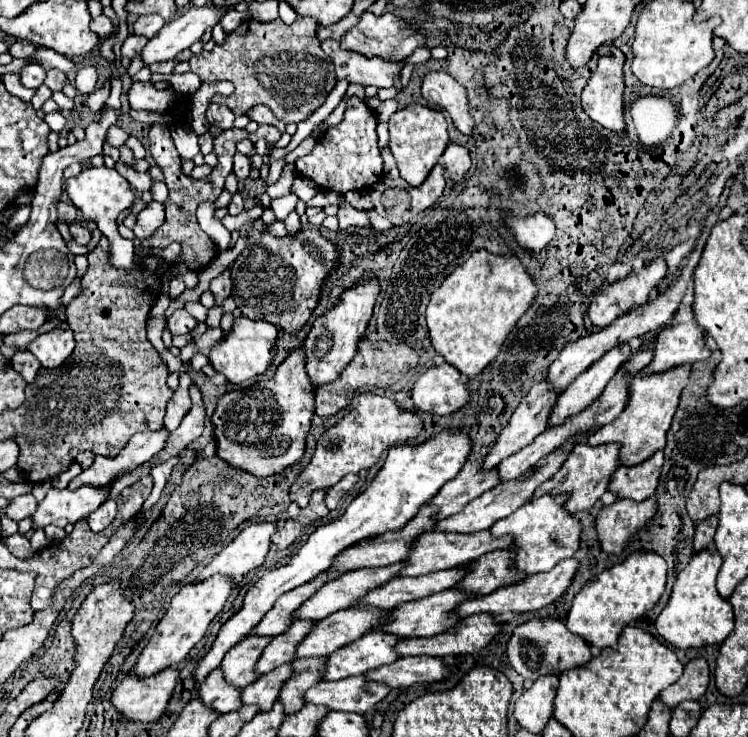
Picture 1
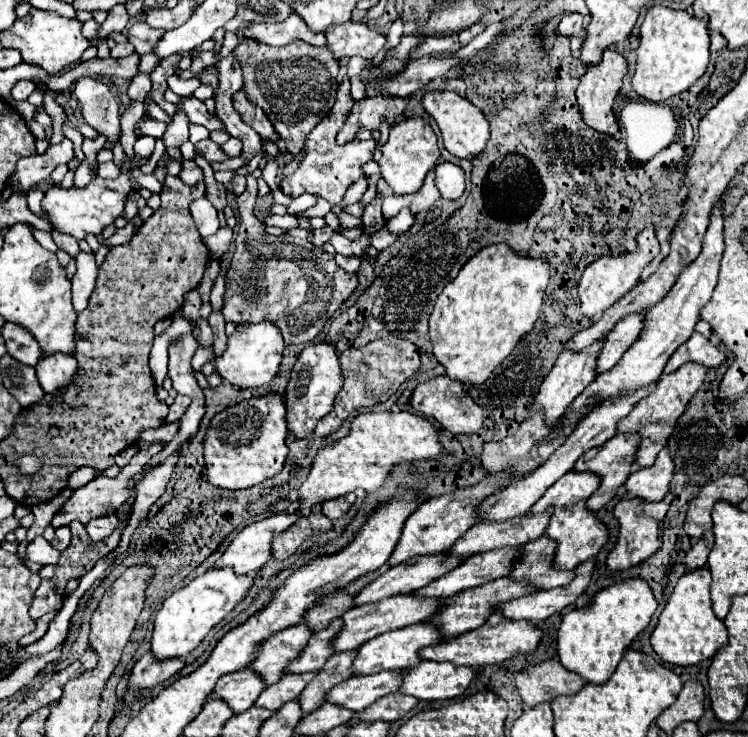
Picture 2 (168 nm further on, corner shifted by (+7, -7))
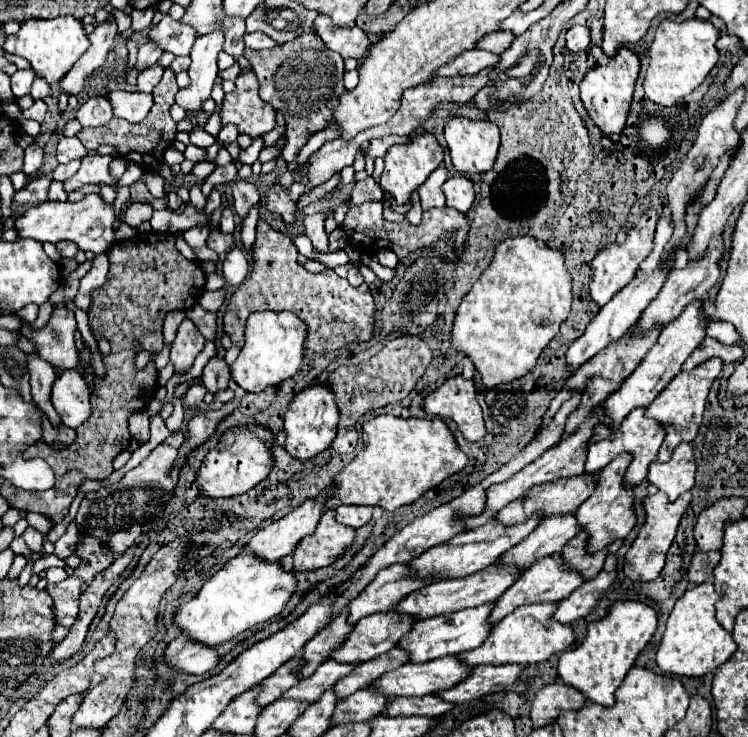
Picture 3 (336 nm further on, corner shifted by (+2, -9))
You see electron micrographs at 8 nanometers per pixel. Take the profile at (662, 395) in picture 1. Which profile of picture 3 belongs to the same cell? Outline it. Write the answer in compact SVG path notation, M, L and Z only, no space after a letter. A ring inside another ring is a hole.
M709 359L705 363L701 363L699 367L695 367L693 371L681 371L657 397L655 401L647 407L647 415L657 419L659 423L663 423L667 427L667 437L659 449L657 459L659 461L669 461L673 449L683 443L683 441L693 441L697 437L697 431L701 427L703 421L703 407L707 401L707 393L715 381L715 377L721 373L723 369L723 361L721 359Z

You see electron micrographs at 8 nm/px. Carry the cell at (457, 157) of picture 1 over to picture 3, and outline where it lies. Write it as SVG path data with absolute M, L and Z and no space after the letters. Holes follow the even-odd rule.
M449 177L443 191L447 197L447 205L463 213L467 213L475 201L473 183L467 177Z

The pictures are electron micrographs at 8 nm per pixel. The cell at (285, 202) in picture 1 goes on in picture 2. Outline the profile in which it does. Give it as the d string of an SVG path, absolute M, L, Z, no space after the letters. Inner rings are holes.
M304 193L292 200L292 203L287 207L287 213L297 215L306 209L313 207L318 200L318 196Z

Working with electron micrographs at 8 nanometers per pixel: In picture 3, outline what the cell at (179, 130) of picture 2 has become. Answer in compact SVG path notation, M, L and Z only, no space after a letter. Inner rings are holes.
M211 31L207 35L199 35L193 49L191 49L191 87L181 89L177 93L177 103L187 109L187 119L191 121L189 113L197 111L205 99L211 95L211 87L217 79L217 55L223 49L223 31Z

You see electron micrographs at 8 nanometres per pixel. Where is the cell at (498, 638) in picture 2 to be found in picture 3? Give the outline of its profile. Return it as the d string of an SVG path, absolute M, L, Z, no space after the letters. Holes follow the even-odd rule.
M539 603L539 605L519 607L519 611L513 611L493 627L493 633L481 647L461 653L459 657L471 667L473 665L507 665L507 663L521 663L521 665L541 663L549 659L553 653L565 651L575 643L573 627L553 619L555 609L557 609L557 603Z

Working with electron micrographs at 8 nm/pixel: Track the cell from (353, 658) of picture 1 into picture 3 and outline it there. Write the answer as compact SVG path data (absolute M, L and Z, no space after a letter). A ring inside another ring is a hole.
M485 603L473 609L463 609L463 611L453 611L449 615L437 615L425 621L419 621L405 639L401 639L401 649L409 651L411 663L425 663L437 657L445 655L457 655L469 649L475 649L485 643L485 639L491 635L493 625L489 623L489 613L493 611L493 603Z

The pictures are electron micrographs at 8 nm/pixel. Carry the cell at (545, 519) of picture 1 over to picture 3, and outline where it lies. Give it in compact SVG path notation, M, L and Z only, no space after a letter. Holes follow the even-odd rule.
M623 453L617 459L613 459L613 463L609 463L609 467L605 467L601 471L601 481L595 489L595 493L581 503L581 507L577 509L577 521L581 521L581 527L589 533L589 551L597 551L597 549L605 549L607 545L611 545L617 539L625 539L629 535L629 531L635 527L637 517L633 511L633 489L627 487L625 483L625 471L631 463L631 455Z

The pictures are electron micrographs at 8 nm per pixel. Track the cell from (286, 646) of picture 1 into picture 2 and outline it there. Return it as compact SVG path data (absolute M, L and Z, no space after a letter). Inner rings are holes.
M332 619L326 629L312 633L308 645L286 667L286 673L308 673L308 671L316 673L316 669L320 669L320 665L324 665L324 661L332 655L332 649L328 649L328 641L332 641L332 637L338 631L340 631L340 619Z

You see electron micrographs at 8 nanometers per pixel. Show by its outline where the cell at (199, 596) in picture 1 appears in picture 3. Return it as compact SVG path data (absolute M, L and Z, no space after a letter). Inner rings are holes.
M241 551L237 557L227 561L199 591L195 599L181 605L175 623L191 639L205 645L221 645L239 633L275 619L295 593L297 579L293 573L283 569L281 561L265 561L255 553Z

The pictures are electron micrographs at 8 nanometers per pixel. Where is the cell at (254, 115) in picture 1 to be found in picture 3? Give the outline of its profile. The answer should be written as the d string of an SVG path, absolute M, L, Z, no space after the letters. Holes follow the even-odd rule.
M241 69L235 79L235 91L223 97L221 125L237 125L239 133L261 137L269 133L275 123L275 109L259 97L259 81L251 69Z

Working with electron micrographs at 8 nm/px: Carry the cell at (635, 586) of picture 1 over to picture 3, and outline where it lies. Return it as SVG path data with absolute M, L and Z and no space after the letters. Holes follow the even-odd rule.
M617 601L609 615L595 621L587 629L587 637L575 649L569 649L559 659L559 677L565 685L581 691L589 701L603 707L615 703L615 691L623 683L629 669L635 665L637 655L645 649L657 629L657 613L639 601Z

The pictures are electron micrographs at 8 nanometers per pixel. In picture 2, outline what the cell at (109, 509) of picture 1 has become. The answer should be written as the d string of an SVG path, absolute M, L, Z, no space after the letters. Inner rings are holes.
M104 515L104 517L96 517L86 525L86 531L90 535L92 541L102 541L104 537L108 537L114 527L118 525L118 517L116 515Z

